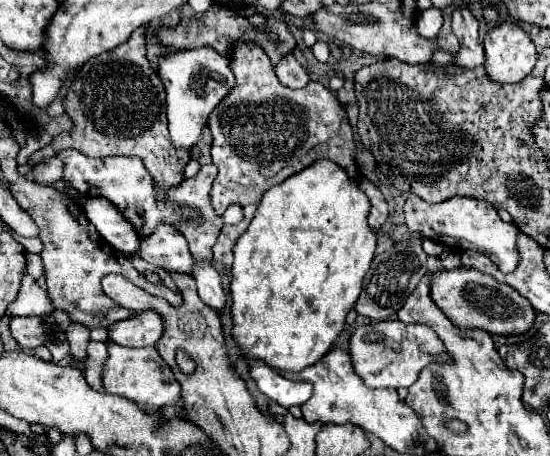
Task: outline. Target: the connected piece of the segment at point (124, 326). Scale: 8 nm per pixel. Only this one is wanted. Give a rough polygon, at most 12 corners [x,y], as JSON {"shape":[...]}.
{"shape":[[141,310],[109,326],[121,346],[155,346],[163,318]]}

